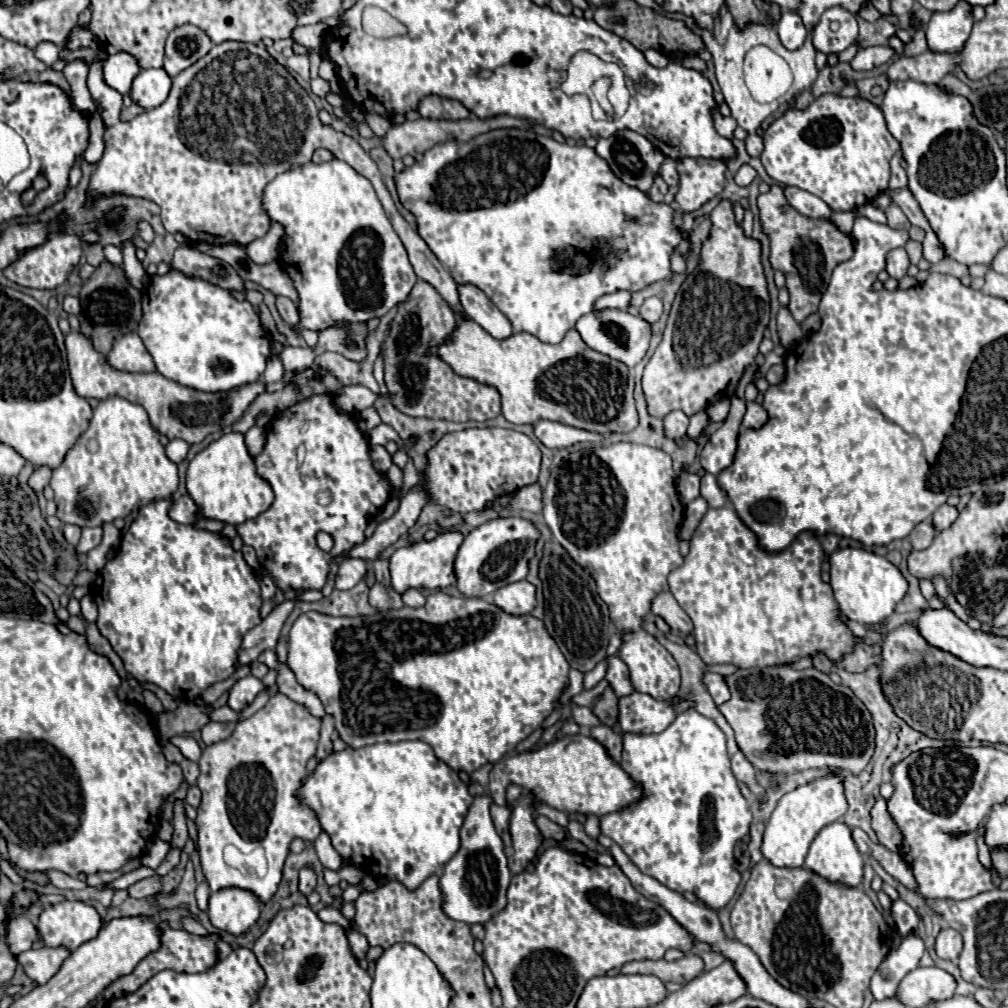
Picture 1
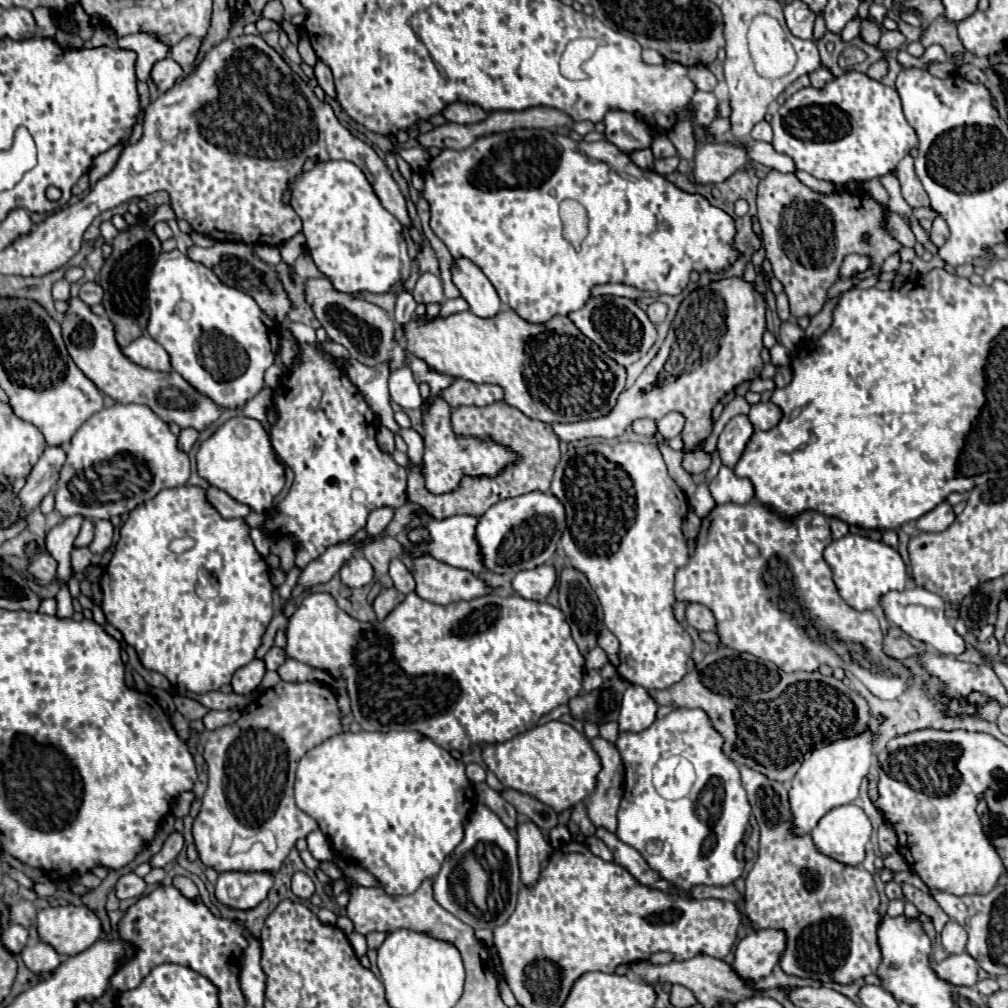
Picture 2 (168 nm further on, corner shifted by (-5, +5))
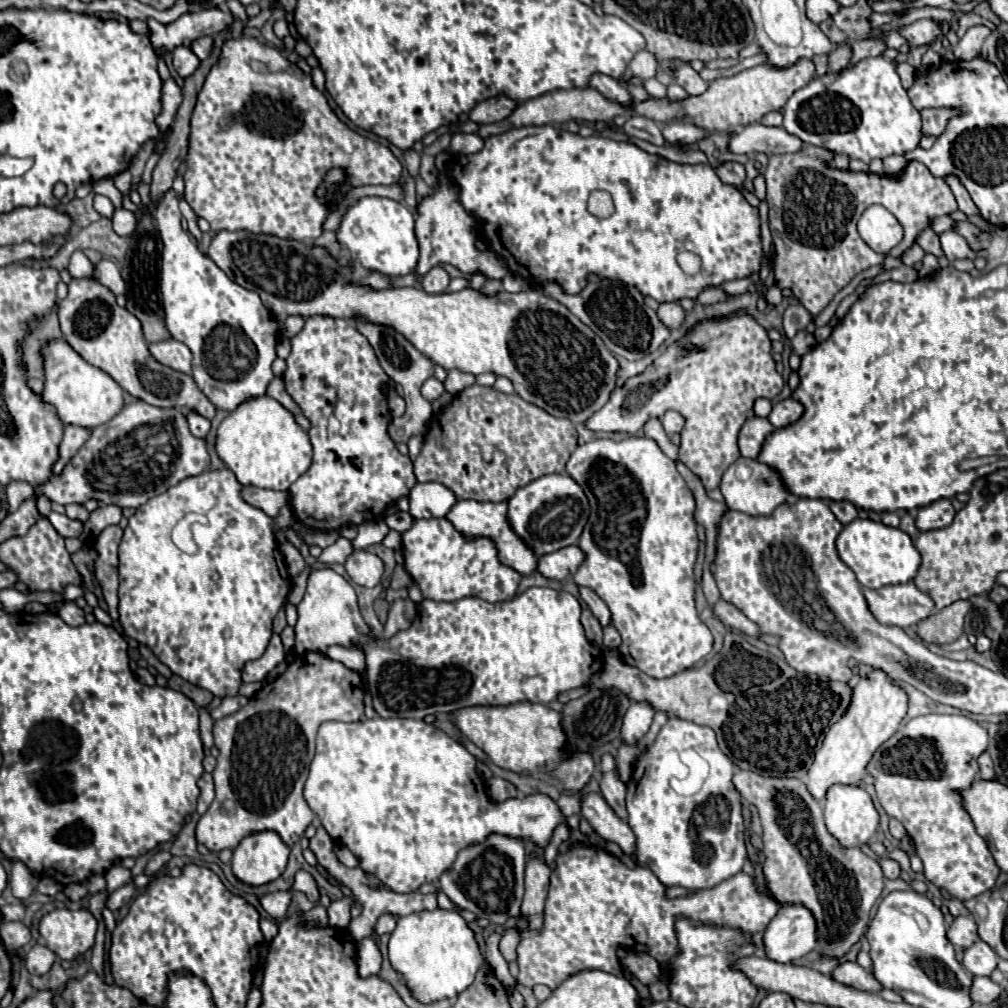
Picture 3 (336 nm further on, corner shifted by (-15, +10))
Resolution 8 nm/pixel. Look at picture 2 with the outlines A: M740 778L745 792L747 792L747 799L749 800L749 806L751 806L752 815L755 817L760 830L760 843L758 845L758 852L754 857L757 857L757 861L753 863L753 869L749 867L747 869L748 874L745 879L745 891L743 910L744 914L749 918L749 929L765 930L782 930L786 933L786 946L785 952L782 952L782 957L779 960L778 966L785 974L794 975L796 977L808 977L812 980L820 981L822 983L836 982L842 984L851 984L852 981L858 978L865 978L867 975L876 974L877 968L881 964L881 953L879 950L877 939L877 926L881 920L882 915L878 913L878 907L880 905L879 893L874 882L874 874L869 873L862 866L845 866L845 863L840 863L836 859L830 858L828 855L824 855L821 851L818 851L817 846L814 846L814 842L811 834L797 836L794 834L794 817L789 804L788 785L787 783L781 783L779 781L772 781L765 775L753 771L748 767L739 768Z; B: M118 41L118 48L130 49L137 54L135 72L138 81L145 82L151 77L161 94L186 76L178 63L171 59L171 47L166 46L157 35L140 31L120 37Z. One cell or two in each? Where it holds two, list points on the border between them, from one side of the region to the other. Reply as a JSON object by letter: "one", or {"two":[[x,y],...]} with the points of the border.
{"A":"one","B":{"two":[[169,56],[167,55],[159,59],[151,67],[150,76]]}}

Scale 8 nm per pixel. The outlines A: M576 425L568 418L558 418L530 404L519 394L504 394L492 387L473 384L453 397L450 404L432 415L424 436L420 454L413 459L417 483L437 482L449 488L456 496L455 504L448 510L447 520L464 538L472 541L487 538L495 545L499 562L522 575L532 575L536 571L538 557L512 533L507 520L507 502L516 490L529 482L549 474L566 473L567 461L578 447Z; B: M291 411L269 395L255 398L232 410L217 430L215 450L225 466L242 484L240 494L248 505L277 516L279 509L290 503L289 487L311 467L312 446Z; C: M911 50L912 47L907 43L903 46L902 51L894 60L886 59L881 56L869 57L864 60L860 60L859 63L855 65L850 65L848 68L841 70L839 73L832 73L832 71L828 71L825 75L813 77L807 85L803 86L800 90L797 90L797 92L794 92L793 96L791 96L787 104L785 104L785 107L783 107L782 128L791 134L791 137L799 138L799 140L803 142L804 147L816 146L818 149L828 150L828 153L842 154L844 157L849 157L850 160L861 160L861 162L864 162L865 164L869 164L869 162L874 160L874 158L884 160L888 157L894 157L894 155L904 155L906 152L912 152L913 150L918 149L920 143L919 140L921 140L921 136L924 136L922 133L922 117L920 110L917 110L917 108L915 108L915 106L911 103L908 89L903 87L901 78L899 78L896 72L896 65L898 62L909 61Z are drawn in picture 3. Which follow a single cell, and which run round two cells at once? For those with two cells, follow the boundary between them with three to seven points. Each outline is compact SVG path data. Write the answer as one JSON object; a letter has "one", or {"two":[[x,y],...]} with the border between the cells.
{"A":{"two":[[456,501],[459,499],[493,502],[505,501]]},"B":{"two":[[242,487],[244,485],[254,485],[259,488],[287,491]]},"C":"one"}

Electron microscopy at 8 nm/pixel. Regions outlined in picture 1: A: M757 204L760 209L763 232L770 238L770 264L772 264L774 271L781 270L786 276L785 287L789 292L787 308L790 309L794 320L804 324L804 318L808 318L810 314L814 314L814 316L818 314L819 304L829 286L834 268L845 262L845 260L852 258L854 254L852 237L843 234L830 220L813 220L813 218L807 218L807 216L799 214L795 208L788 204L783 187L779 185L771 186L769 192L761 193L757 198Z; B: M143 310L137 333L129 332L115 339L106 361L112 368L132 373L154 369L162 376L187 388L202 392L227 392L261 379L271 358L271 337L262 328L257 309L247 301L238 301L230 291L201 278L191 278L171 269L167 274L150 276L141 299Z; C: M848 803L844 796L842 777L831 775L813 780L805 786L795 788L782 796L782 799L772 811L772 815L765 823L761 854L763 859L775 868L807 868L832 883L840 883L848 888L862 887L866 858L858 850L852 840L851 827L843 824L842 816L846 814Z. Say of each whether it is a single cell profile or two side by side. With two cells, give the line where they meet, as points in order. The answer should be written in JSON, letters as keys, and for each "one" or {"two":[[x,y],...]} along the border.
{"A":"one","B":{"two":[[137,333],[147,351],[155,368]]},"C":{"two":[[840,821],[828,823],[813,838],[809,844],[803,866]]}}

